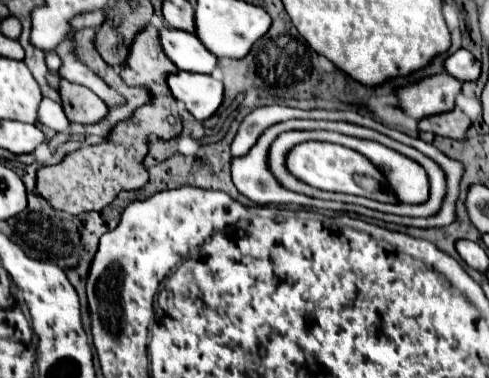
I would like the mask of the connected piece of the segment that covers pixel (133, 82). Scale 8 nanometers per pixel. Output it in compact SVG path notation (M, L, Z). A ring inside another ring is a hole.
M152 24L138 34L134 40L132 52L128 62L122 68L122 78L130 86L140 86L150 94L150 102L134 112L130 122L120 122L108 142L88 146L84 144L80 150L68 154L60 164L56 166L44 166L38 170L38 192L42 192L42 198L46 198L56 210L64 210L70 214L82 214L90 210L102 210L106 208L122 190L140 190L148 182L148 172L142 166L144 156L148 154L148 138L154 134L160 140L170 140L180 136L182 122L178 116L176 100L170 94L170 88L166 84L168 74L176 74L178 68L170 58L166 58L166 52L160 44L160 30Z

